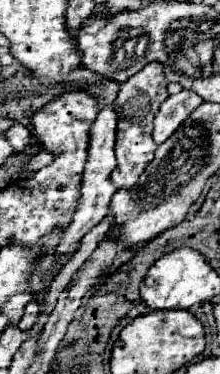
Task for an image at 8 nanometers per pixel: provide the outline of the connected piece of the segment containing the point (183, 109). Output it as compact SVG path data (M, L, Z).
M182 90L180 94L170 96L162 106L160 112L154 118L154 142L162 144L164 140L168 140L172 136L172 132L176 132L176 128L180 128L180 124L184 124L184 120L188 120L188 116L202 104L204 100L200 100L200 96L192 90Z

